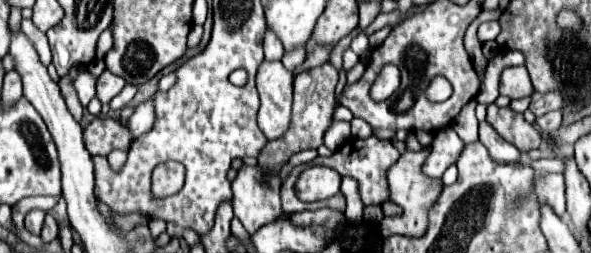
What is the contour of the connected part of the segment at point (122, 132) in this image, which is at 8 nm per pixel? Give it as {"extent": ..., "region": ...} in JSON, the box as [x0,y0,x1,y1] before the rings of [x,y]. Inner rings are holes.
{"extent":[84,119,134,155],"region":[[[94,119],[84,129],[84,145],[90,155],[108,155],[110,151],[127,151],[134,137],[130,131],[116,119]]]}

